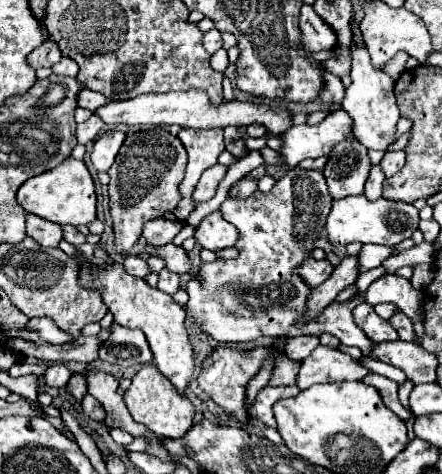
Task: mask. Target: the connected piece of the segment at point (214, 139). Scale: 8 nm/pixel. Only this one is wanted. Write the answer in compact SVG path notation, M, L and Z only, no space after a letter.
M183 128L179 134L179 140L183 142L187 154L189 154L189 162L187 162L187 172L185 172L185 180L179 186L181 192L181 202L179 206L173 210L173 214L177 218L187 218L193 210L195 210L195 200L193 200L193 190L201 178L201 174L217 164L219 154L225 150L223 144L223 130L189 130Z

